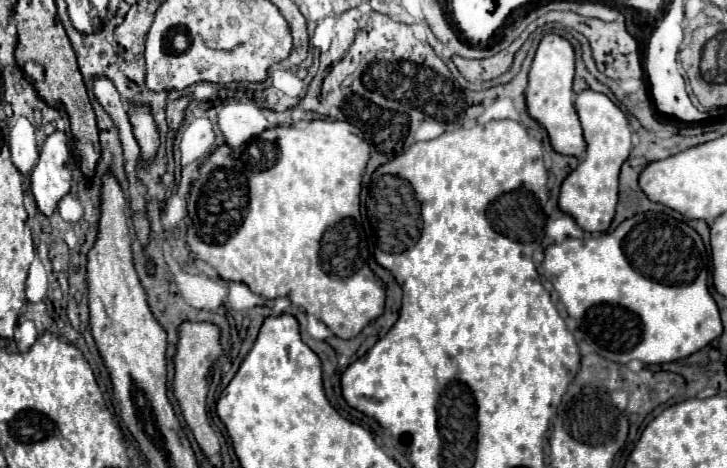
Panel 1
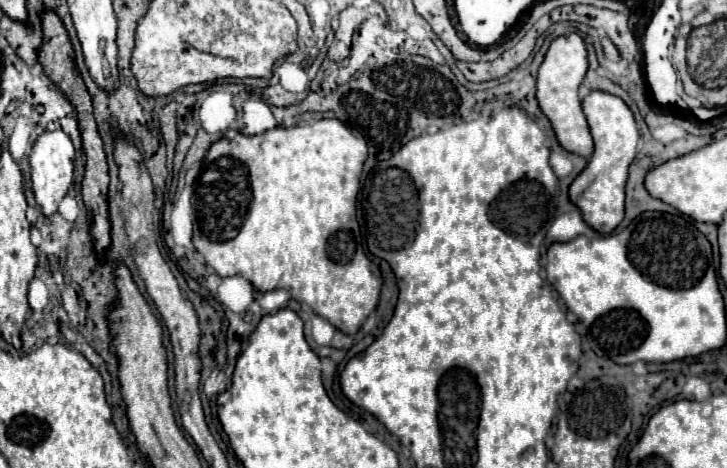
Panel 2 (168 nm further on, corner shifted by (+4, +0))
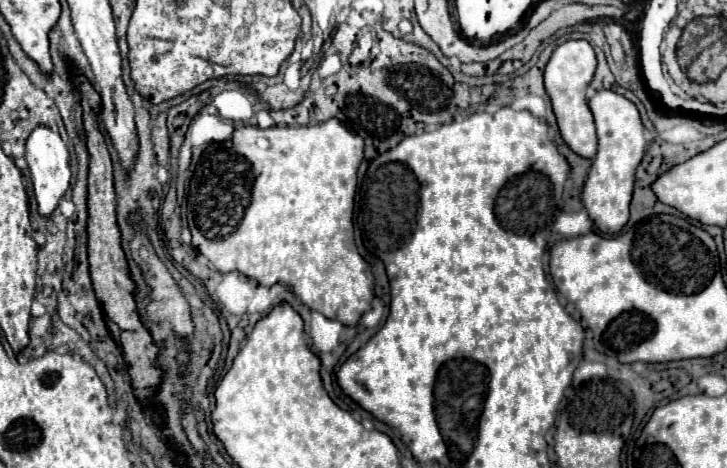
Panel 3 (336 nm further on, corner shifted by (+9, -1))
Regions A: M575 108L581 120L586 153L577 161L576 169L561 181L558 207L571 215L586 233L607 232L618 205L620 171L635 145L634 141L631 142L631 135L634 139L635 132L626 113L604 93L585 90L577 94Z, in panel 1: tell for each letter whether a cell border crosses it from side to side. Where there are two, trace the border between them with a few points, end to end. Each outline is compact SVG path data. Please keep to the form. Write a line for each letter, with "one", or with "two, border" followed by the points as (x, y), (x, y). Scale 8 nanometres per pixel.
A: one

